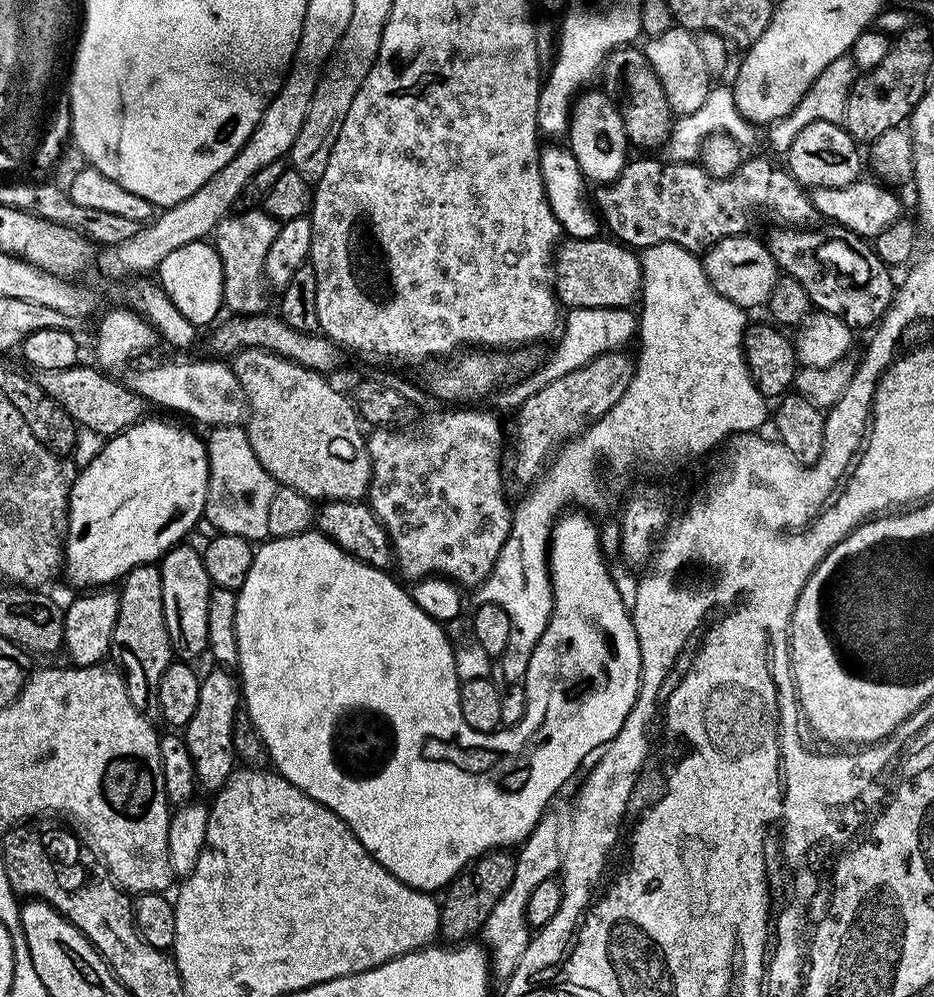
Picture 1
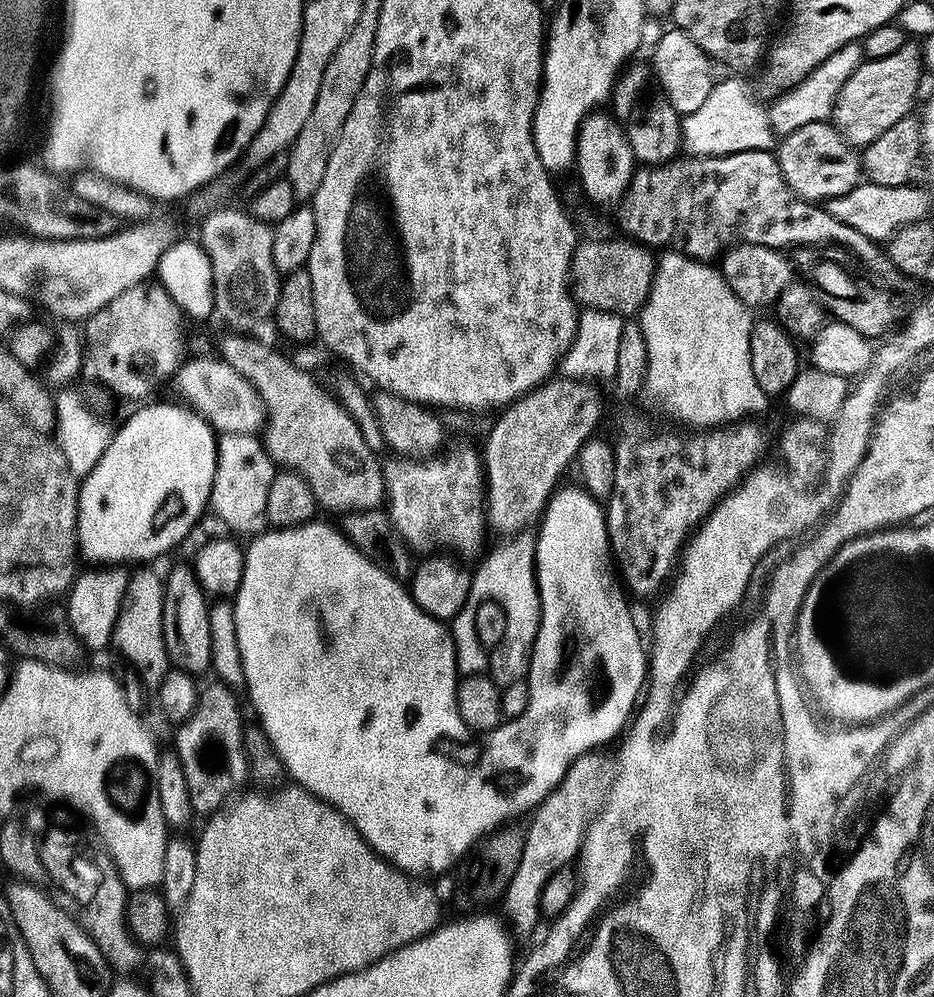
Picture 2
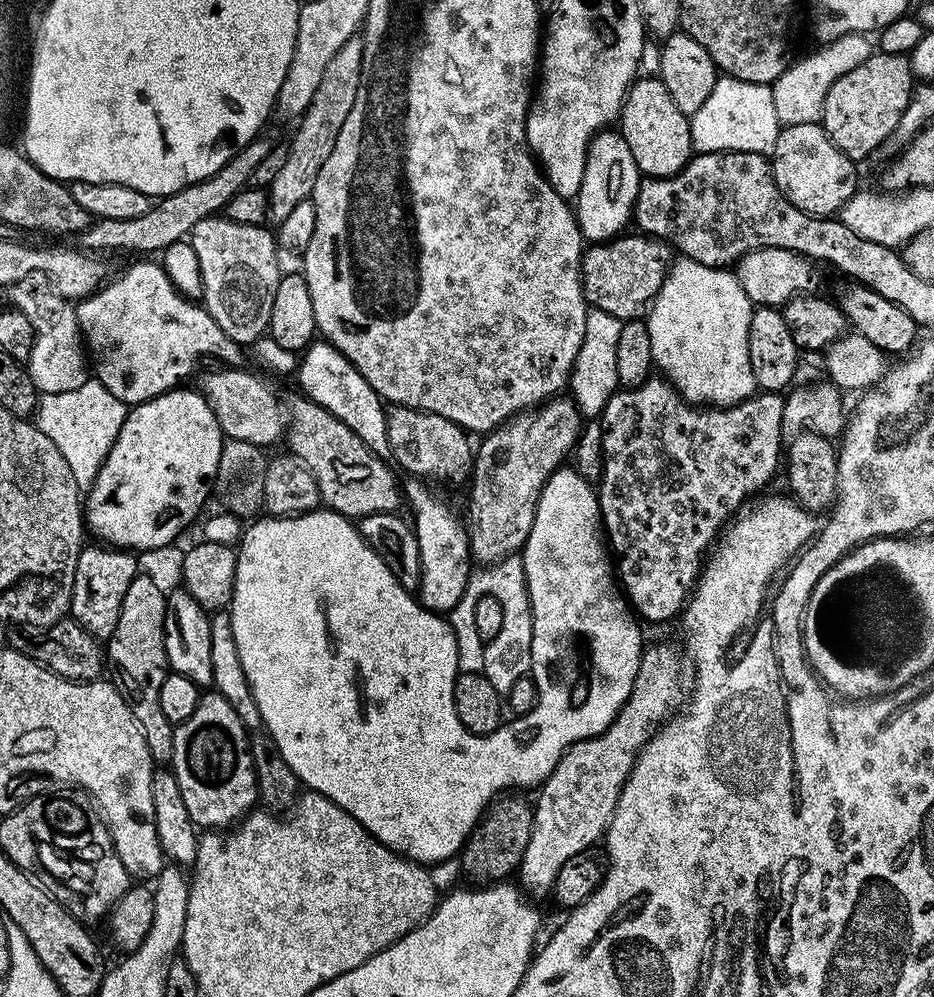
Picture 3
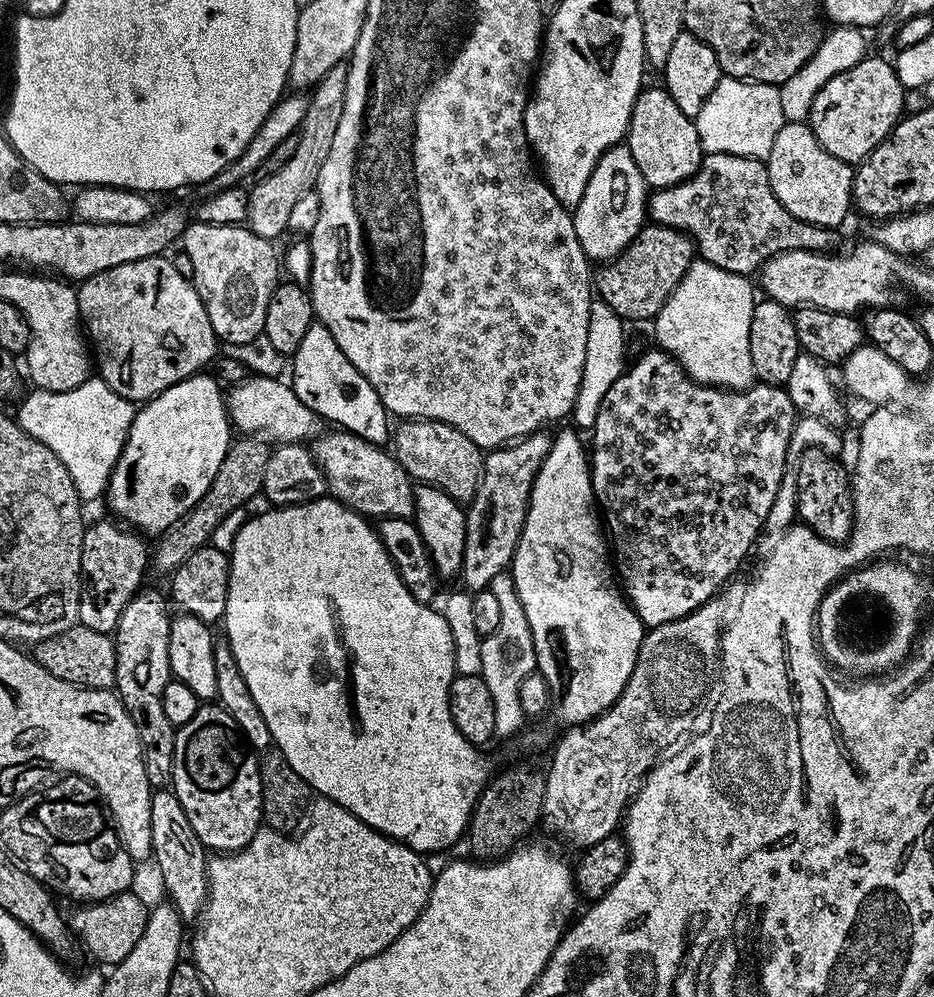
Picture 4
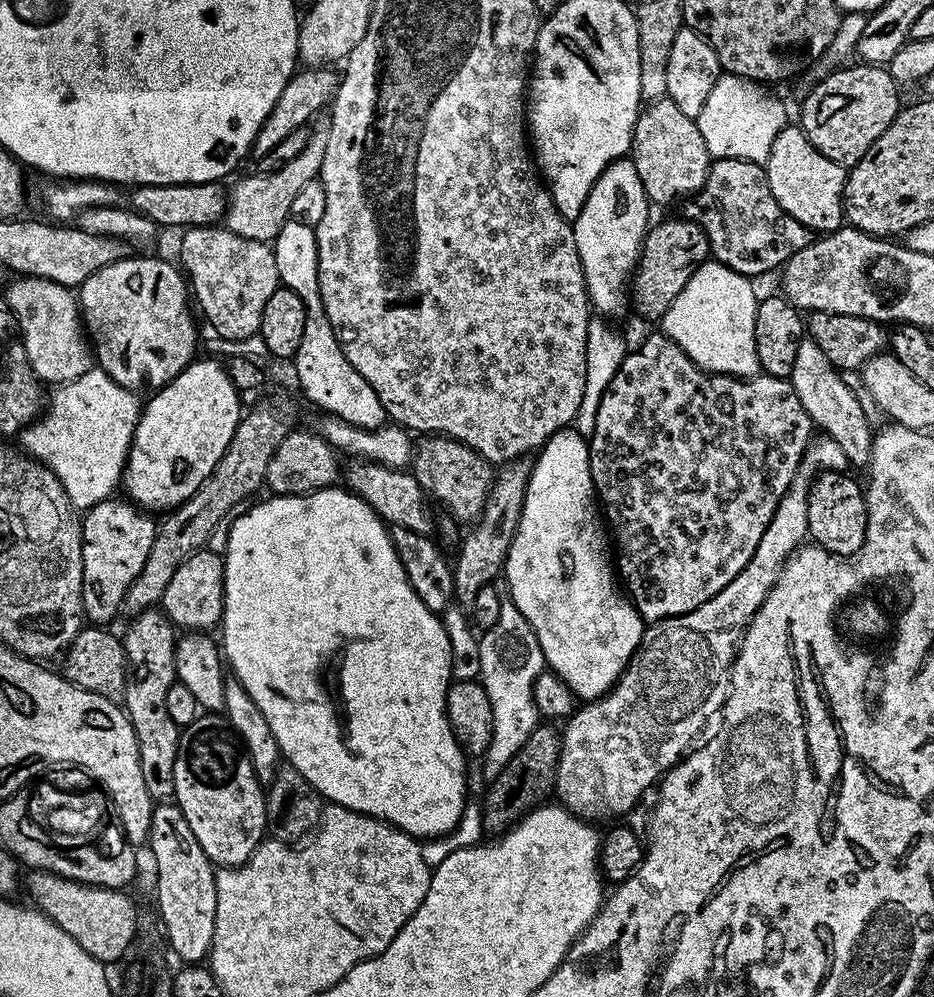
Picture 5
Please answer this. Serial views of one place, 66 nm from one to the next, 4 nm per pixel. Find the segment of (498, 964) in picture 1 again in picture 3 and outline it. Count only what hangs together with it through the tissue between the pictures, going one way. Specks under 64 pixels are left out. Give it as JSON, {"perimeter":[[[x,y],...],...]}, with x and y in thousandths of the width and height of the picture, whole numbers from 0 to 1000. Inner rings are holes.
{"perimeter":[[[702,646],[699,650],[698,647],[691,649],[685,660],[685,671],[675,692],[675,700],[668,705],[655,727],[645,736],[611,746],[602,756],[597,768],[593,770],[587,781],[577,787],[578,799],[573,799],[572,802],[572,832],[567,837],[567,849],[563,849],[563,857],[559,861],[555,876],[556,890],[566,900],[586,900],[590,896],[591,886],[595,883],[597,873],[602,873],[602,868],[609,861],[615,861],[615,857],[630,855],[633,847],[638,842],[639,846],[650,836],[651,825],[655,823],[664,793],[668,791],[668,786],[677,775],[677,767],[681,765],[681,759],[702,737],[708,727],[716,721],[717,715],[727,711],[733,701],[732,694],[728,691],[728,677],[731,674],[732,666],[717,647]]]}

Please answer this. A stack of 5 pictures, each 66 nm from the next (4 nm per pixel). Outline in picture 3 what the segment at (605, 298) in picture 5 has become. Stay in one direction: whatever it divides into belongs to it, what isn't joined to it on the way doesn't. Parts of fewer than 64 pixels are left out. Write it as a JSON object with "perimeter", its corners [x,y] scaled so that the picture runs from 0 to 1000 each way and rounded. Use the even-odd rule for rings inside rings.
{"perimeter":[[[643,130],[632,142],[627,154],[627,171],[623,175],[623,187],[615,202],[617,222],[621,224],[621,233],[630,243],[650,243],[658,241],[669,232],[668,229],[677,221],[677,208],[685,190],[687,175],[679,162],[679,154],[675,154],[675,146],[670,146],[667,136],[660,130]]]}

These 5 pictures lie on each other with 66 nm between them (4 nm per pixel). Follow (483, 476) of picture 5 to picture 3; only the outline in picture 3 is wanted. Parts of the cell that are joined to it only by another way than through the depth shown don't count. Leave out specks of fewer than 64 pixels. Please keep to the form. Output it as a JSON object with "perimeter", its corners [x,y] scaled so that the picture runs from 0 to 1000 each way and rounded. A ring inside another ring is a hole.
{"perimeter":[[[429,405],[416,408],[413,416],[415,418],[415,442],[420,452],[419,460],[425,461],[434,474],[442,478],[459,479],[464,477],[467,481],[481,481],[484,485],[493,485],[502,480],[507,468],[507,445],[504,445],[502,434],[491,429],[482,419],[473,419],[473,415],[453,413],[446,409],[436,409]]]}

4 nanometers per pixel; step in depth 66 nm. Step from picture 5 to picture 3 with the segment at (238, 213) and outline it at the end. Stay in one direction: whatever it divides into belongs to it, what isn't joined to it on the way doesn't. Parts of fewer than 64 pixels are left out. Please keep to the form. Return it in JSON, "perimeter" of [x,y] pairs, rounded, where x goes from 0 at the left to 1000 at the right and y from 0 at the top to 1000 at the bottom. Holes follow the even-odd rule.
{"perimeter":[[[384,35],[376,36],[370,46],[366,46],[366,50],[362,50],[362,54],[358,54],[358,58],[353,58],[349,65],[349,70],[345,73],[345,82],[340,85],[340,91],[336,93],[336,102],[332,102],[324,116],[320,117],[318,124],[321,125],[308,144],[310,155],[306,158],[306,166],[302,166],[298,179],[293,179],[291,184],[287,216],[292,222],[305,221],[314,213],[315,207],[319,207],[319,203],[333,198],[336,183],[340,183],[340,171],[345,171],[349,158],[353,158],[353,150],[358,150],[358,142],[362,142],[362,133],[379,107],[379,98],[383,98],[390,69],[389,53],[389,39]]]}

